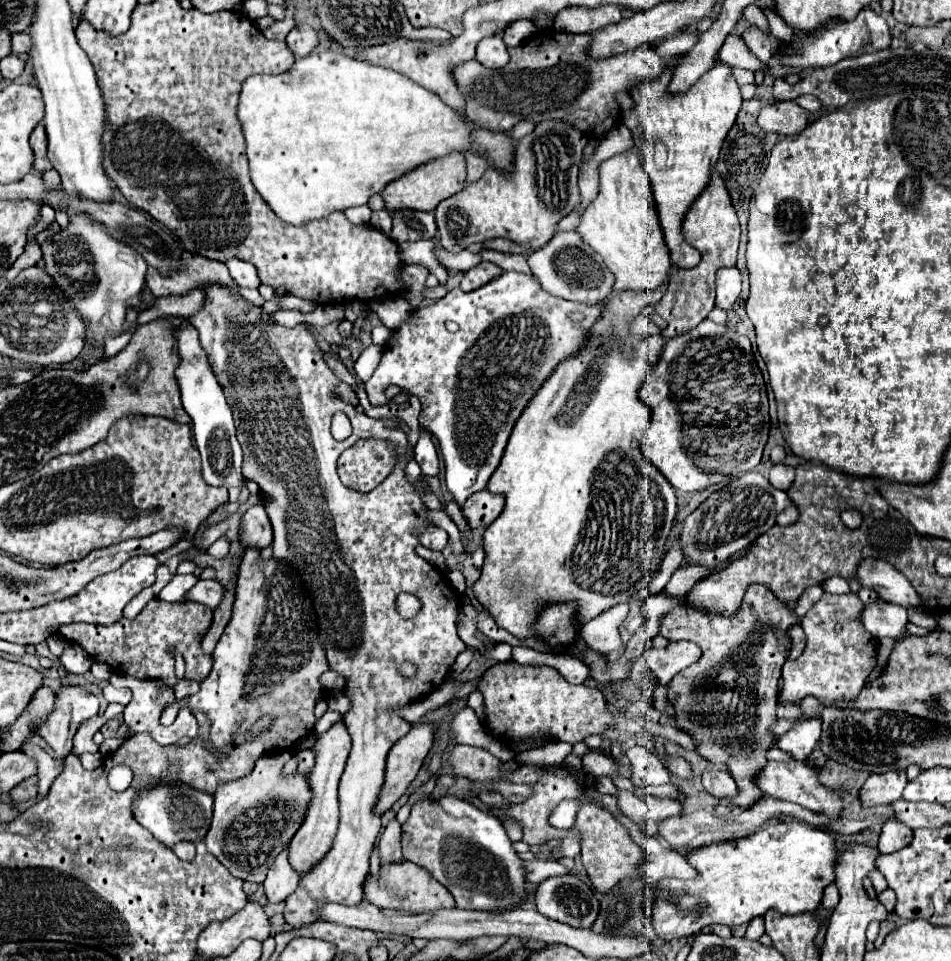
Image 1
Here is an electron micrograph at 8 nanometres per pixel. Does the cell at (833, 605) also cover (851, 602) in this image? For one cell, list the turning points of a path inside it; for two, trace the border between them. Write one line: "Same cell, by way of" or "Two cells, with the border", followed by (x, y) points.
Same cell, by way of (842, 605)

